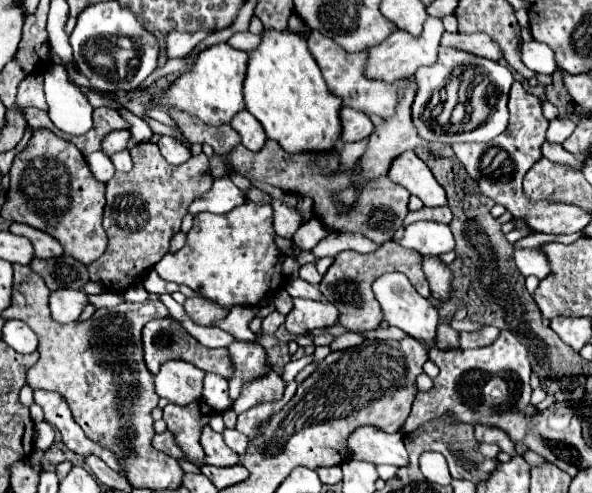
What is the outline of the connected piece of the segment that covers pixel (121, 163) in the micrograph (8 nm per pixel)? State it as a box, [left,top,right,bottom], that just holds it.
[110,150,132,172]

